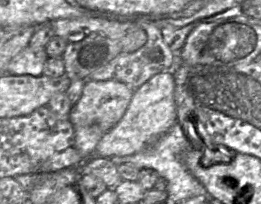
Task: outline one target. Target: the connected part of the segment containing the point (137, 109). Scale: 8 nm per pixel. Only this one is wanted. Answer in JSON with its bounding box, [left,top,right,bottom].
[95,71,177,159]

